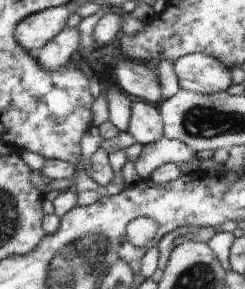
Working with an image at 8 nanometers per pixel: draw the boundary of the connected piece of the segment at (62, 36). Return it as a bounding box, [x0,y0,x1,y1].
[36,27,80,71]

